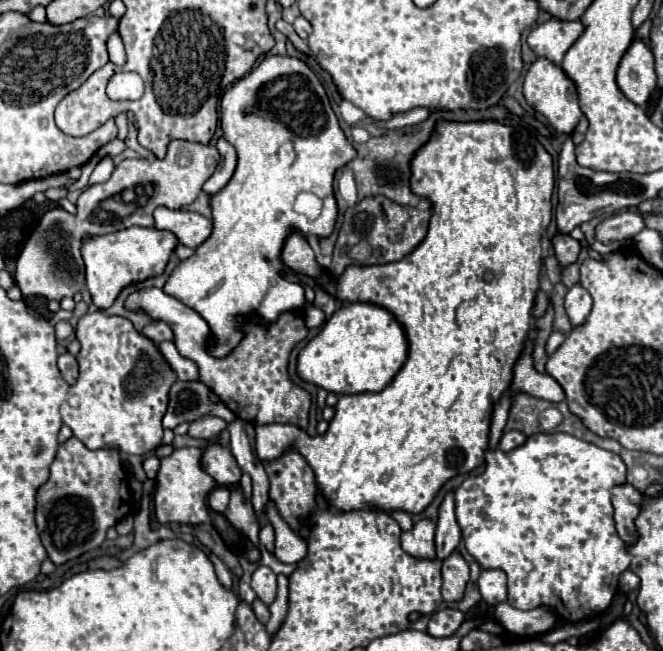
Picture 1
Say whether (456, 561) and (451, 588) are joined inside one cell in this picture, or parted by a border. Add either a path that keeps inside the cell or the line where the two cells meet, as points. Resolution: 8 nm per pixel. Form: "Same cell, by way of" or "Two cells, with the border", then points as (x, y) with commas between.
Same cell, by way of (463, 571)

